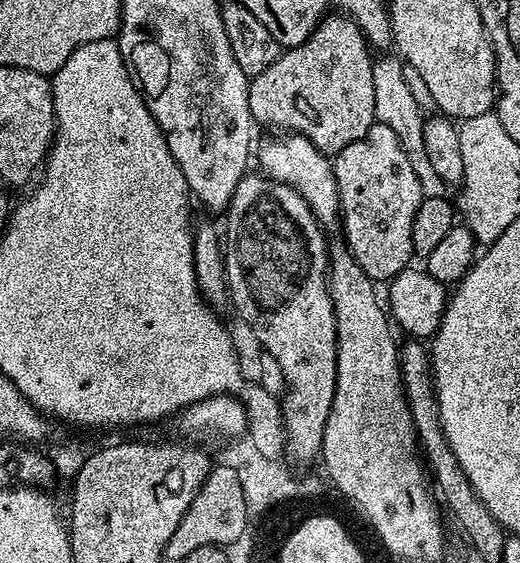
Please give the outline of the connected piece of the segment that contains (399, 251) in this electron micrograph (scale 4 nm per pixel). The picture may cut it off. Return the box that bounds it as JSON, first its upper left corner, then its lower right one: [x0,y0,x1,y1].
[334,123,424,283]

